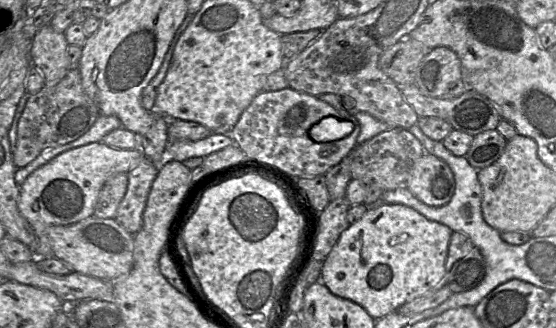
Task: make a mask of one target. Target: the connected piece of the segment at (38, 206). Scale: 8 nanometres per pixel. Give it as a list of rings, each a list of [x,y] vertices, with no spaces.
[[[93,142],[67,150],[32,172],[19,186],[18,209],[35,231],[35,247],[30,248],[39,259],[53,257],[53,250],[46,235],[49,226],[66,226],[94,214],[99,192],[110,176],[128,173],[144,157],[139,148],[117,149],[102,142]]]

